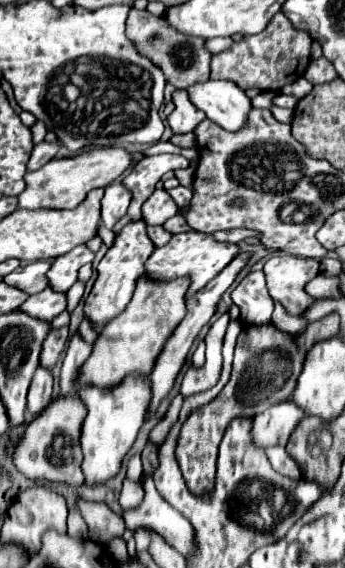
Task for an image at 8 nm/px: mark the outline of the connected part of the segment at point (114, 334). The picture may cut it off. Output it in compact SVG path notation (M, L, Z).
M142 274L136 282L134 296L126 306L126 310L116 320L112 320L104 328L104 332L96 338L92 354L86 360L86 366L82 366L82 382L78 382L78 386L90 382L94 386L110 388L118 386L118 382L122 382L126 374L134 372L150 374L166 340L172 336L176 326L186 316L184 296L188 288L190 288L190 276L158 282Z

